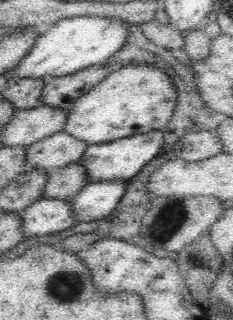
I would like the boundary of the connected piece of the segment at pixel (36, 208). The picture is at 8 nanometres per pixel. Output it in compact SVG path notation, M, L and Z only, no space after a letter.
M71 198L65 200L38 199L19 212L24 239L41 238L72 227Z

